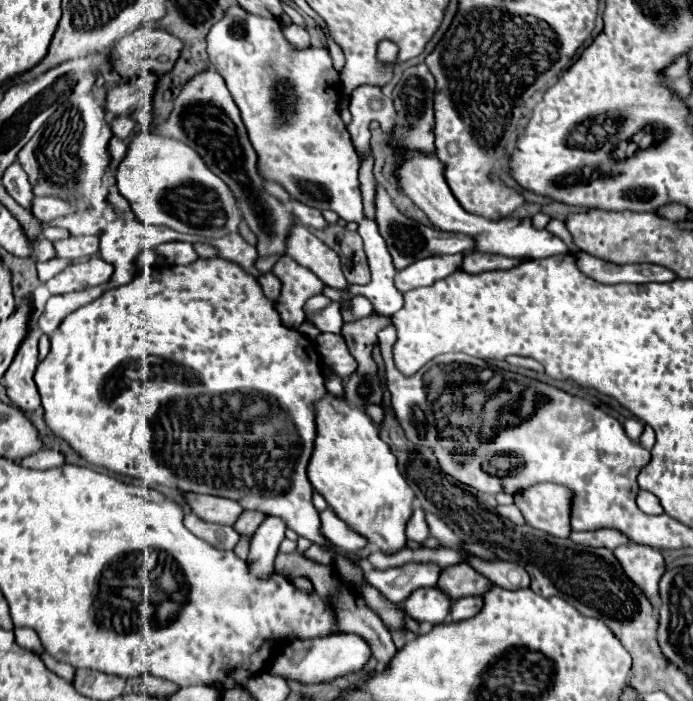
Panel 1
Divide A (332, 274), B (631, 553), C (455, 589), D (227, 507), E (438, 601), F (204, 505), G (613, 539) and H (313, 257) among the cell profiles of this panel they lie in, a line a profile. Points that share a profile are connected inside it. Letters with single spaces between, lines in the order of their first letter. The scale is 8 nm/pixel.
A H
B
C
D F
E
G

